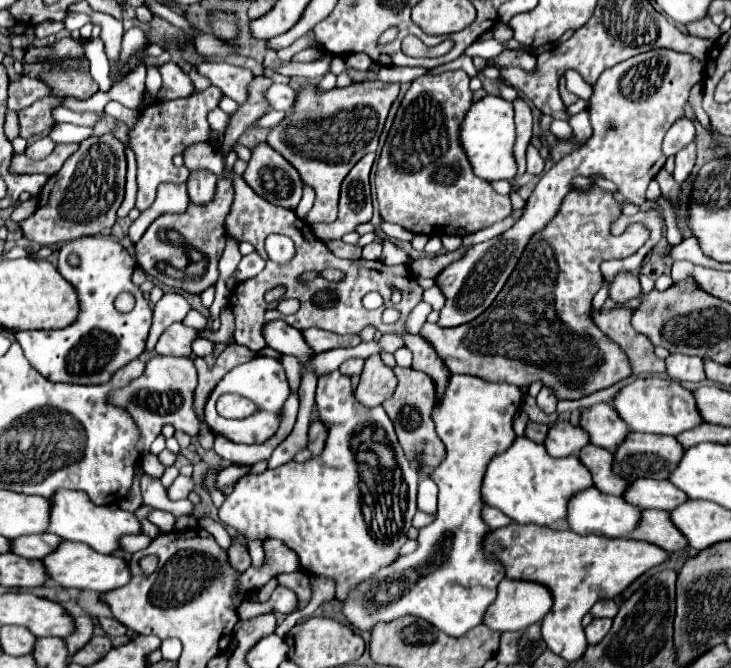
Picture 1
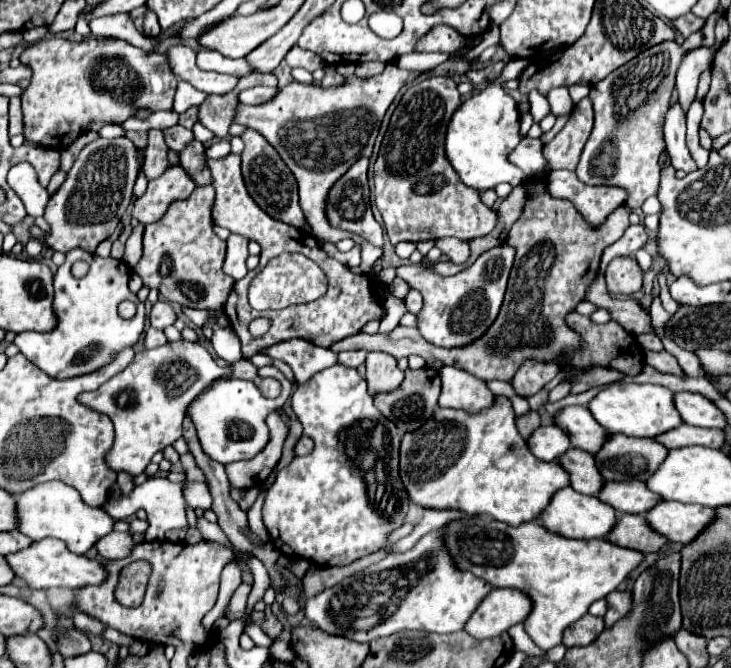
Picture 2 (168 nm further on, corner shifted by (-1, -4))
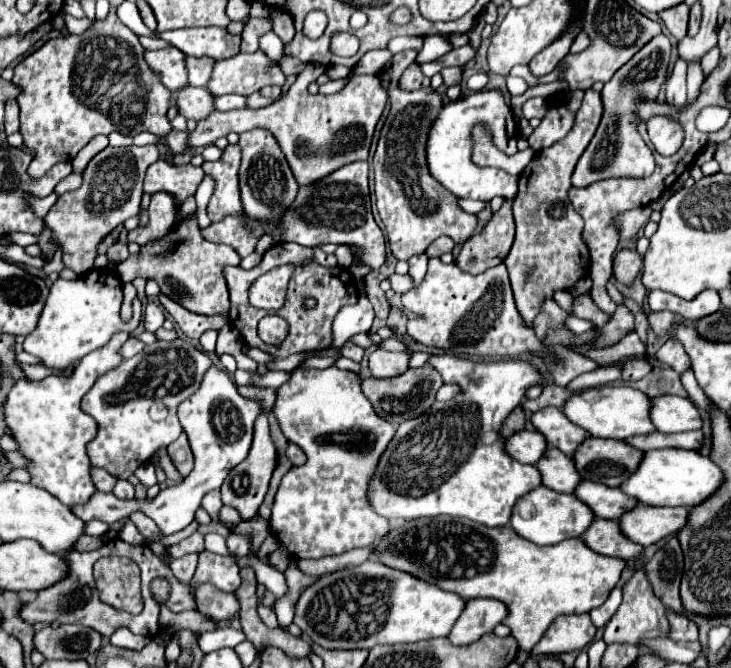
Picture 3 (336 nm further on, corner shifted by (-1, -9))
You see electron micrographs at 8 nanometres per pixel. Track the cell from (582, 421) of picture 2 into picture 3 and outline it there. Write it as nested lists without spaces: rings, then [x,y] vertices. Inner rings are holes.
[[[545,407],[539,409],[531,415],[531,423],[535,427],[535,431],[539,431],[547,445],[561,449],[565,455],[573,455],[573,447],[577,447],[577,443],[581,443],[581,439],[585,439],[585,431],[581,431],[581,427],[571,425],[569,419],[565,419],[563,411],[557,407]]]

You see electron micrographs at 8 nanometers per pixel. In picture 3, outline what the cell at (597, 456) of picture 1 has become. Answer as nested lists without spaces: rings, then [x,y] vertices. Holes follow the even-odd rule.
[[[547,447],[545,455],[535,463],[541,471],[541,485],[559,493],[573,493],[573,487],[581,481],[577,469],[573,467],[573,459],[555,447]]]

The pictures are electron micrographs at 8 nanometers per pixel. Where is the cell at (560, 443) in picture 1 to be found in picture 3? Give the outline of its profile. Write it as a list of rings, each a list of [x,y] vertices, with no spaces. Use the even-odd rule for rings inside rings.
[[[523,429],[511,437],[505,437],[505,453],[517,459],[519,463],[535,465],[537,459],[545,453],[545,449],[545,439],[541,439],[541,435],[537,435],[537,431],[531,429]]]

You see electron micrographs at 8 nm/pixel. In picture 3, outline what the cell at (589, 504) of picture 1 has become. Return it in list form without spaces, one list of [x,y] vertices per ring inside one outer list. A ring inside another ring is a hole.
[[[535,487],[533,491],[529,491],[521,499],[517,499],[517,503],[513,505],[509,523],[517,531],[517,535],[521,535],[523,539],[529,539],[537,545],[551,545],[551,543],[559,543],[559,541],[565,541],[571,537],[579,537],[581,531],[585,531],[585,527],[589,527],[593,517],[595,515],[589,511],[589,507],[585,507],[585,503],[577,501],[575,495],[549,491],[547,487]]]

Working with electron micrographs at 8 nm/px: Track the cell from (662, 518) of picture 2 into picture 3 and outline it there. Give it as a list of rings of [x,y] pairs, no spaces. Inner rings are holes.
[[[637,505],[631,511],[625,511],[625,515],[617,519],[617,523],[619,531],[627,539],[647,547],[665,537],[677,535],[677,531],[685,525],[685,519],[687,519],[685,507]]]

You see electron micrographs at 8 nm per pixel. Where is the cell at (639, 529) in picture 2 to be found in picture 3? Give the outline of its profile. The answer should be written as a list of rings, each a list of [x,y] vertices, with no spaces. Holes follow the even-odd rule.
[[[593,519],[593,523],[585,529],[585,533],[579,537],[591,551],[607,557],[619,557],[623,561],[633,559],[641,553],[641,545],[625,539],[619,535],[619,527],[615,521],[609,519]]]

